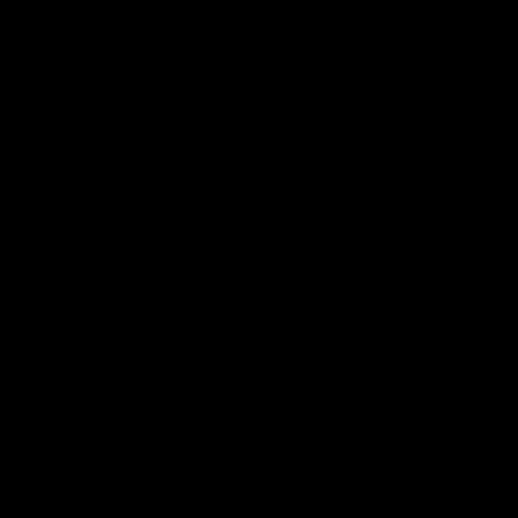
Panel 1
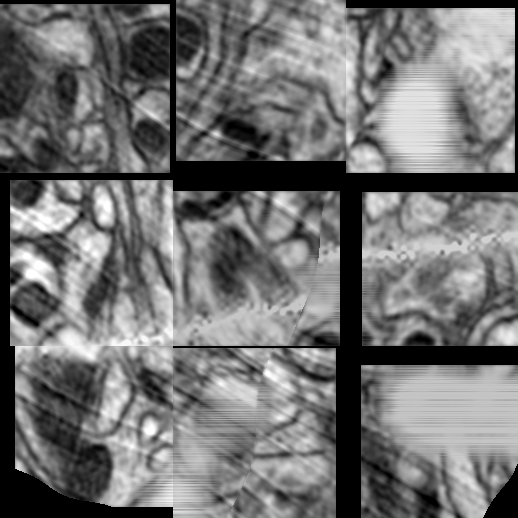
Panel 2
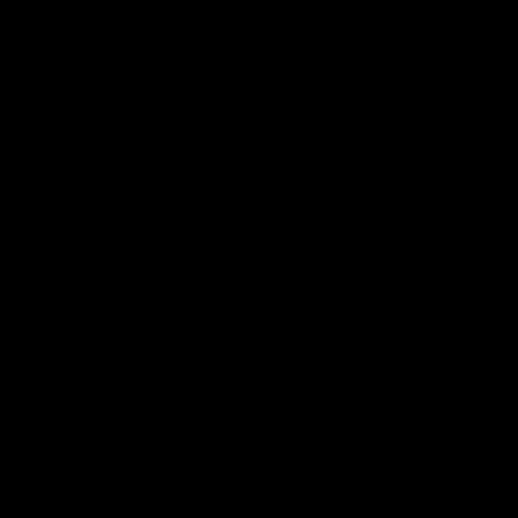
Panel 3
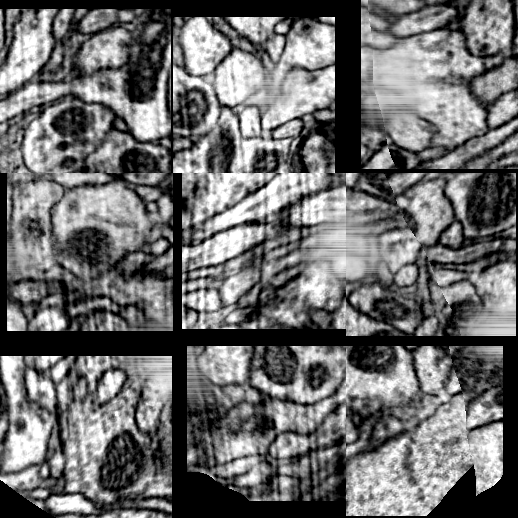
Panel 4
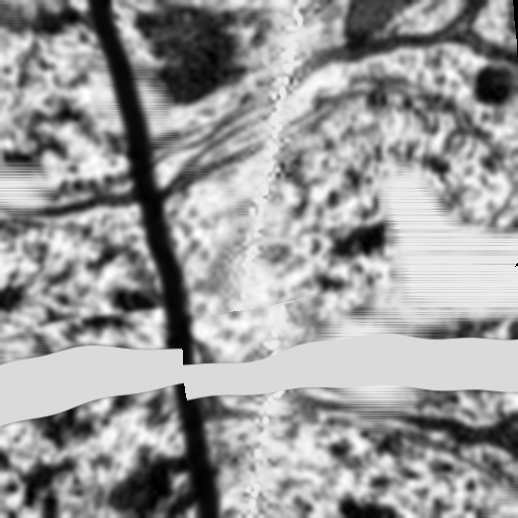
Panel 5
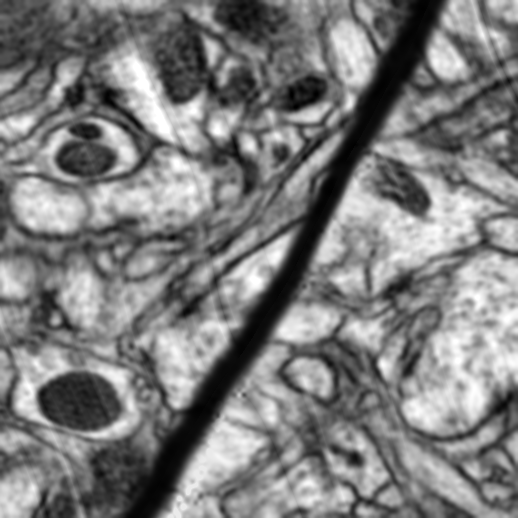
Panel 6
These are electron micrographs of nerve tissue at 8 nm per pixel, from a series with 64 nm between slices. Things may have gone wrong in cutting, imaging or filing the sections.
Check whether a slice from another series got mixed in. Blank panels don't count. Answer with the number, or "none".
5

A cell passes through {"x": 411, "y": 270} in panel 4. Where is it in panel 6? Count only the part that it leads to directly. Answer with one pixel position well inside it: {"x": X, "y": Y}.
{"x": 268, "y": 119}

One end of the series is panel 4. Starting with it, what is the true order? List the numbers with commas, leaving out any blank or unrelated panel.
4, 2, 6

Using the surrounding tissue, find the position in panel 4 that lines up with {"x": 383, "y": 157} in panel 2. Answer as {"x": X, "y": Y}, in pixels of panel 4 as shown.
{"x": 244, "y": 55}

